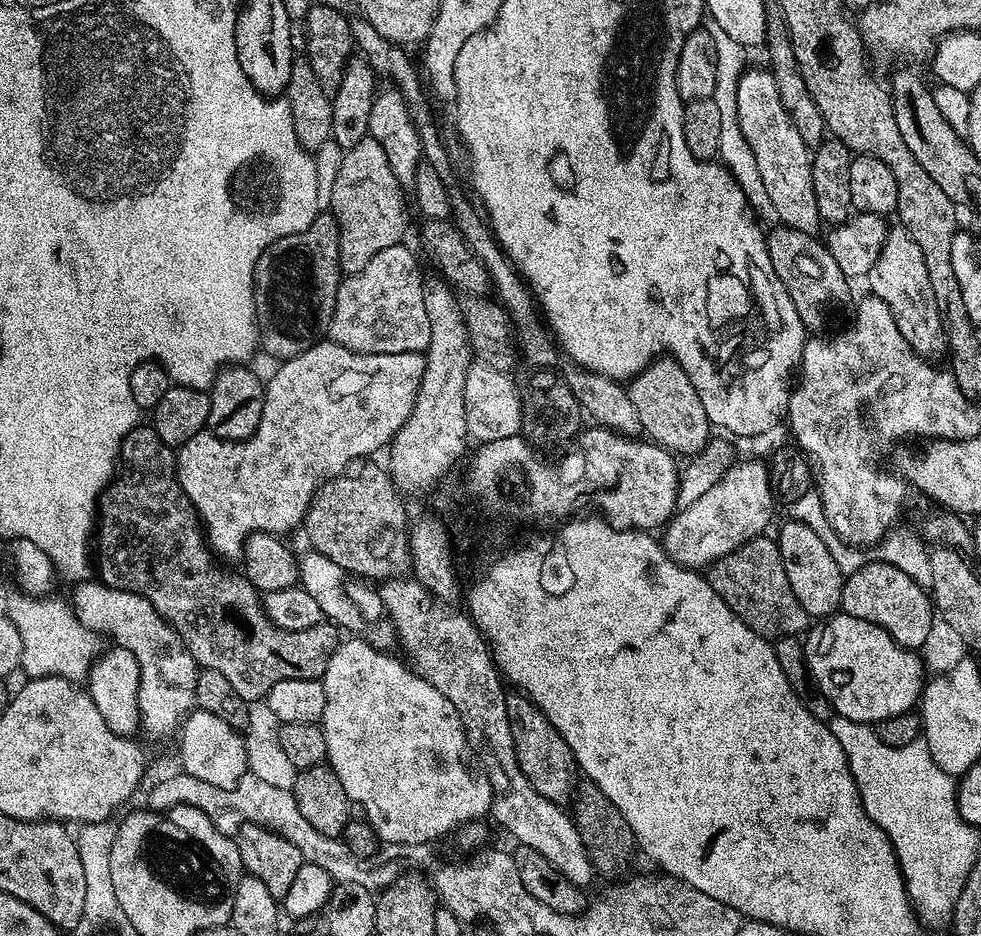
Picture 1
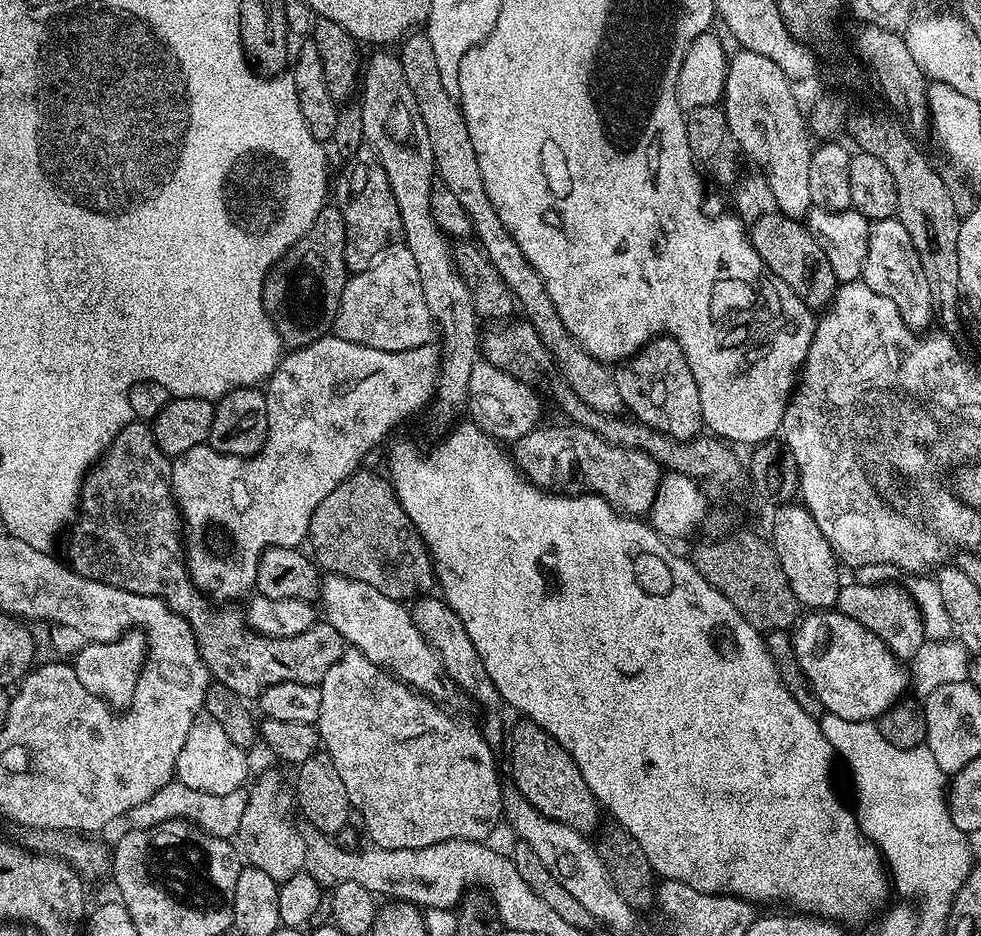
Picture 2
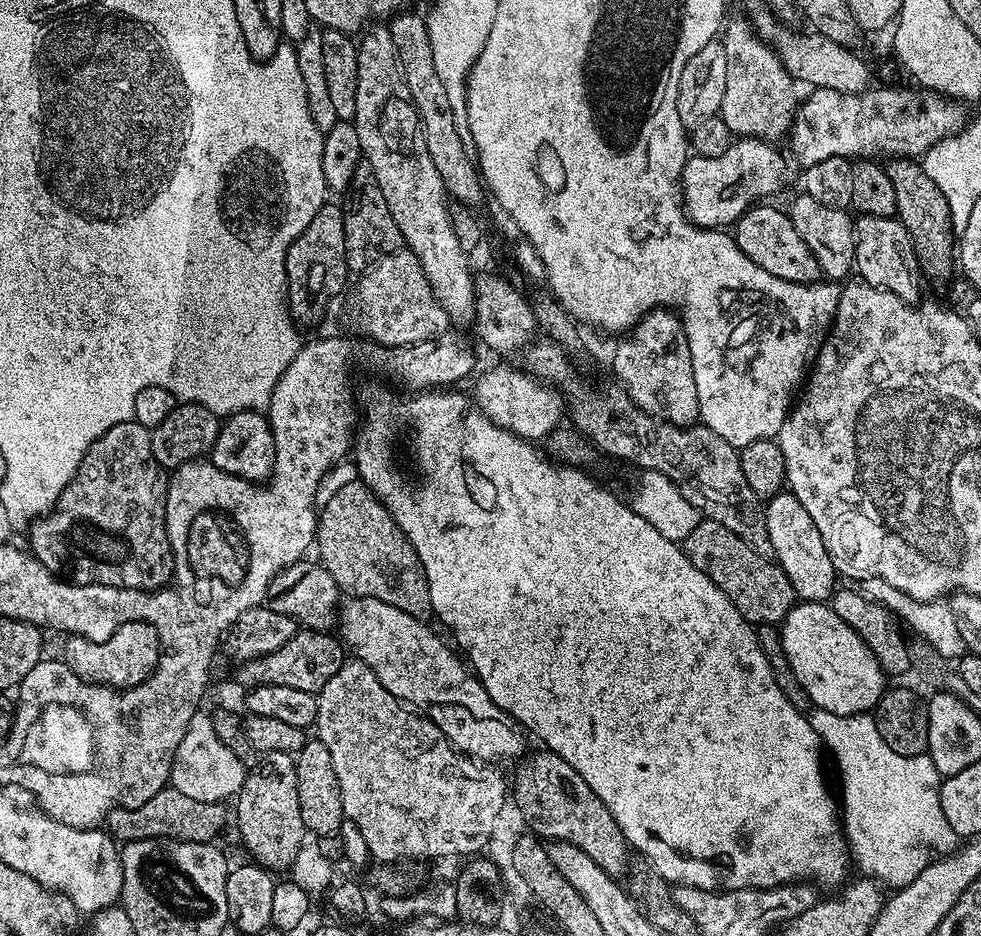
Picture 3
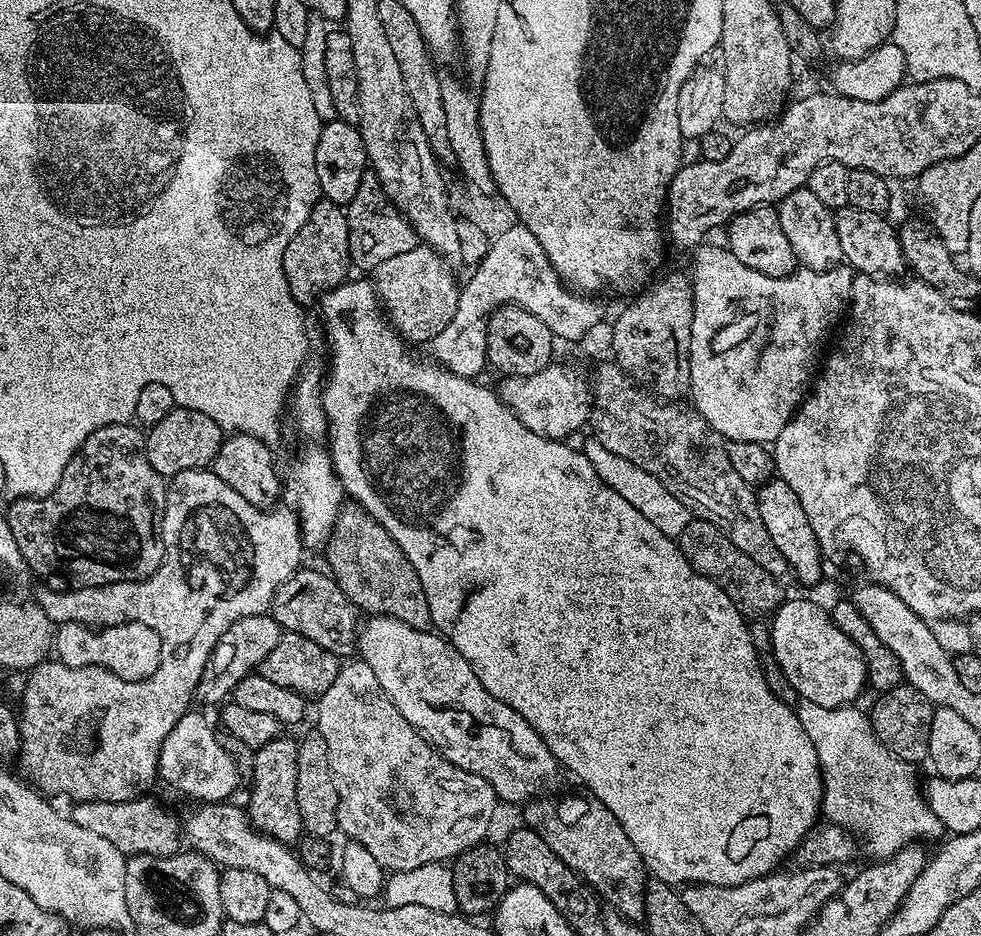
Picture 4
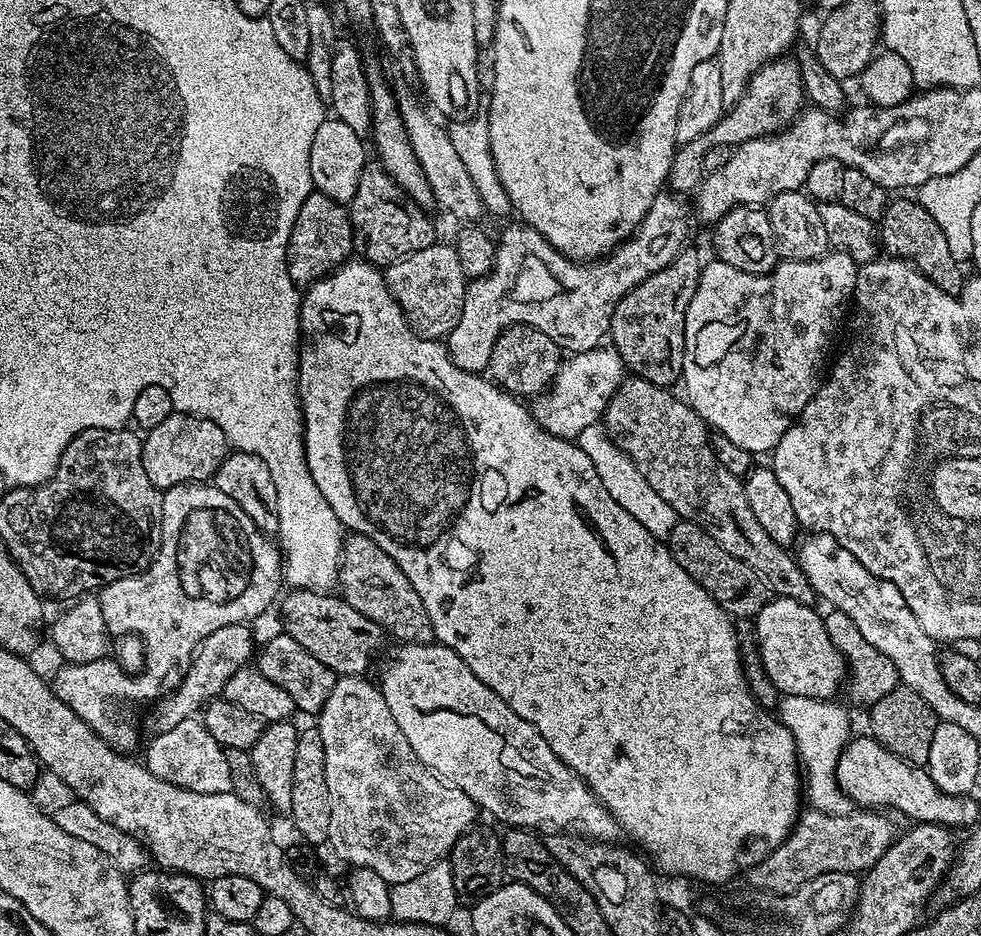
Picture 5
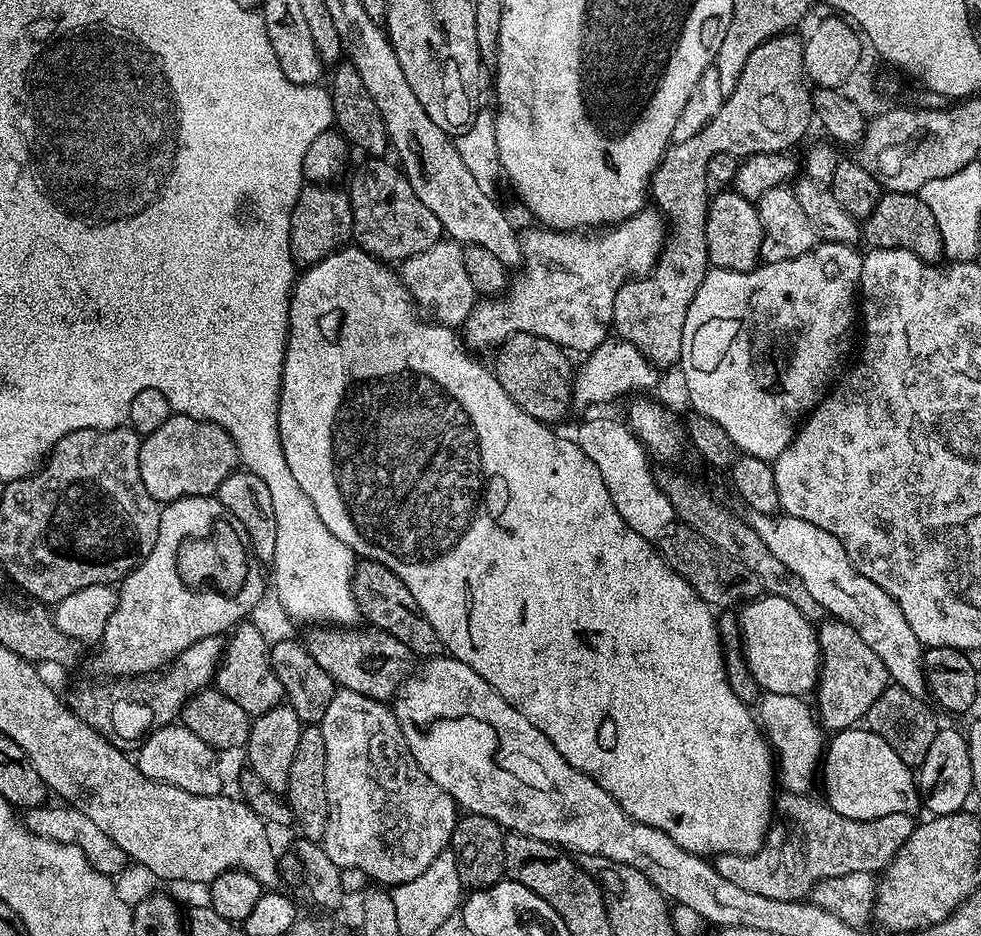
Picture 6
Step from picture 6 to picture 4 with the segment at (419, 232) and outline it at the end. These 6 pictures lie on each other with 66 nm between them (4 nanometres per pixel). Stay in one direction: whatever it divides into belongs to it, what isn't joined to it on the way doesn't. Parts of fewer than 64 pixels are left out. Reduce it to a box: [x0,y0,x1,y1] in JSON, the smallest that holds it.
[346,171,418,270]

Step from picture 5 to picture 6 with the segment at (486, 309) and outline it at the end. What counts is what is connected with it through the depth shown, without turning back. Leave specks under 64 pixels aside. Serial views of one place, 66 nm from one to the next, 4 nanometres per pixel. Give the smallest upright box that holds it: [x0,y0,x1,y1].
[462,206,666,354]

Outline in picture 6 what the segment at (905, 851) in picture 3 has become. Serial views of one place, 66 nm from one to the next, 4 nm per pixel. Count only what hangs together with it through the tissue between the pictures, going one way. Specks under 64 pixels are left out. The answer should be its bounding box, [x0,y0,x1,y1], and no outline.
[758,694,826,794]

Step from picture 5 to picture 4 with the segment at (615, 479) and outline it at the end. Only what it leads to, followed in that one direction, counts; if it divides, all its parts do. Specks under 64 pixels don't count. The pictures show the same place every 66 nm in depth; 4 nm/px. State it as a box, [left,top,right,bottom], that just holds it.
[582,438,694,538]

